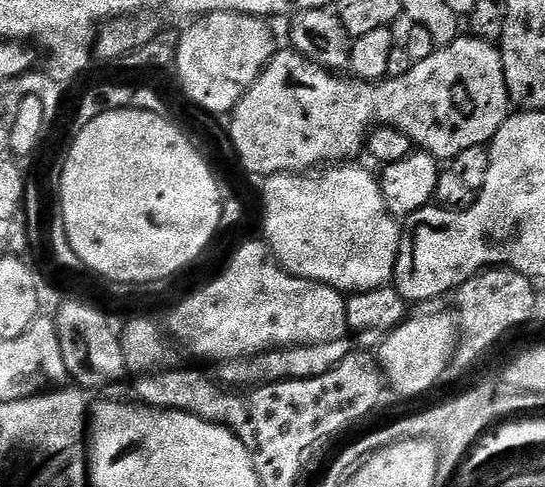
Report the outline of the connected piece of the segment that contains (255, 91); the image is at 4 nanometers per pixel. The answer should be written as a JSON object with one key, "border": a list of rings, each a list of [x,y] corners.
{"border":[[[460,36],[455,39],[452,46],[438,47],[433,56],[429,56],[429,60],[421,60],[414,63],[409,72],[405,72],[405,76],[400,78],[387,78],[381,82],[361,82],[351,76],[340,76],[338,73],[332,72],[318,66],[315,62],[310,62],[308,58],[303,57],[302,54],[294,52],[276,53],[272,58],[270,65],[263,71],[262,77],[255,83],[254,86],[248,90],[246,96],[243,98],[245,105],[242,108],[235,110],[236,124],[235,134],[229,138],[230,145],[238,151],[243,152],[244,158],[247,160],[251,169],[259,171],[273,171],[273,170],[289,170],[299,169],[299,167],[308,166],[314,171],[319,168],[322,162],[331,162],[327,164],[347,164],[355,158],[359,153],[363,154],[367,145],[368,138],[371,137],[372,130],[380,126],[392,126],[395,130],[405,132],[405,136],[409,136],[409,140],[422,153],[431,154],[434,158],[440,160],[454,160],[457,156],[461,156],[465,152],[469,152],[478,146],[486,147],[494,138],[499,129],[502,128],[504,122],[509,117],[509,111],[512,109],[511,97],[507,91],[505,84],[505,72],[503,71],[503,58],[499,55],[498,45],[494,42],[486,42],[480,38],[473,38],[470,36]]]}

